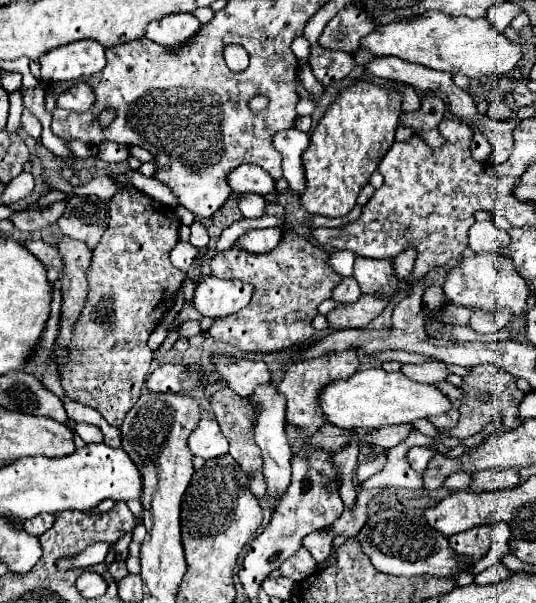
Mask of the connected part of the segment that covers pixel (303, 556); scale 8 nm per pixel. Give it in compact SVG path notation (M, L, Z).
M301 546L291 558L287 558L287 560L281 564L279 570L281 570L283 576L287 576L287 578L299 582L299 580L307 578L307 574L315 572L315 566L317 566L317 562L315 562L315 558L311 556L311 552L307 552L307 548Z

